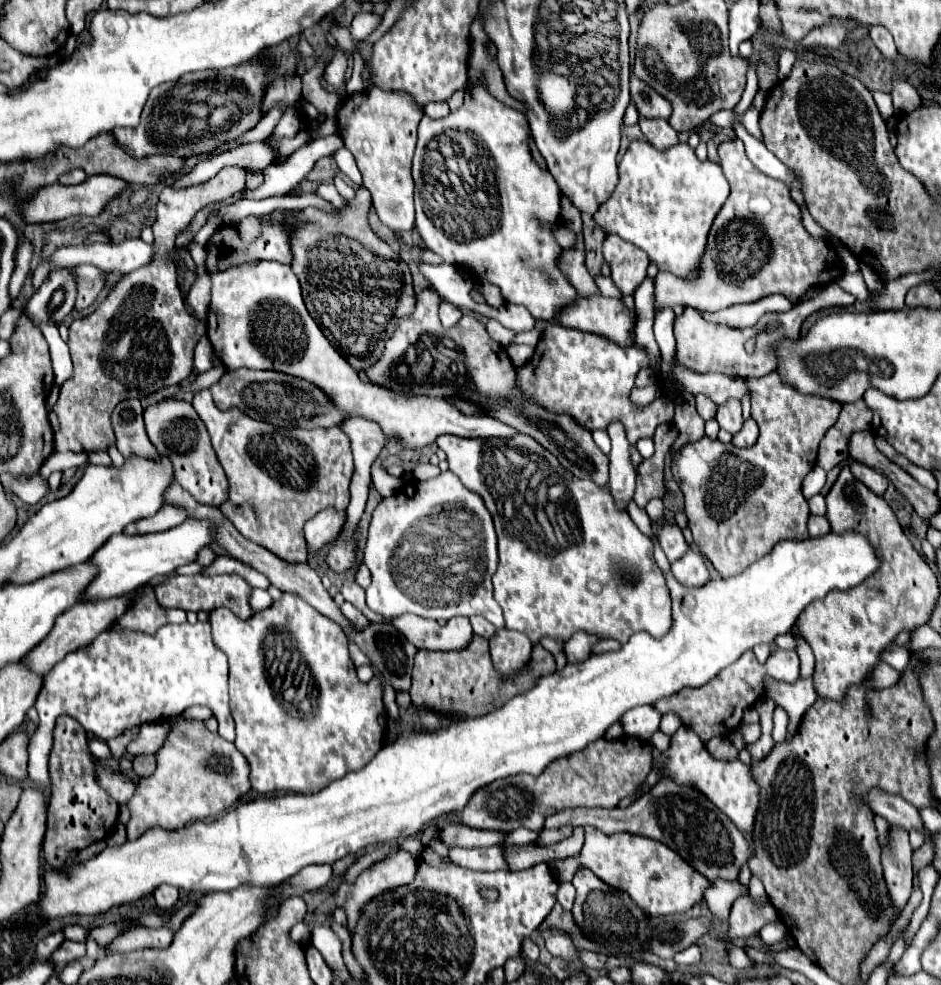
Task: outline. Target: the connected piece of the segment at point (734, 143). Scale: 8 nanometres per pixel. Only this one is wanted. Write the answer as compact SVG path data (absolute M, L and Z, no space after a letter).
M740 139L720 143L718 155L732 187L730 197L710 227L696 277L678 279L666 271L656 275L656 307L690 305L702 311L720 311L734 303L752 303L772 293L782 293L790 301L796 301L810 287L824 281L822 271L830 269L834 249L826 241L810 237L786 183L756 169L746 157Z

